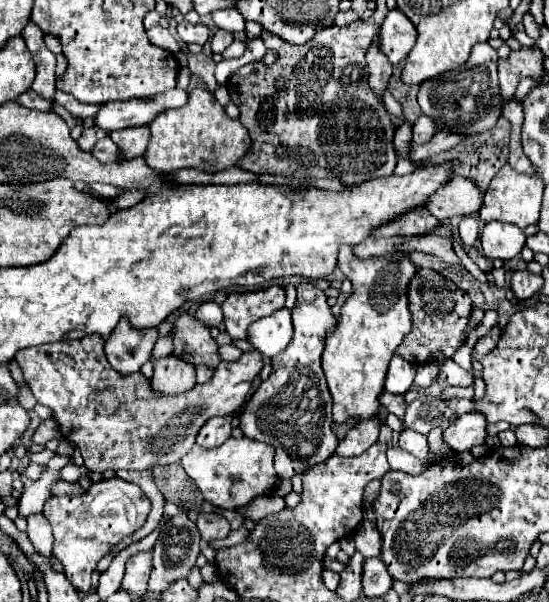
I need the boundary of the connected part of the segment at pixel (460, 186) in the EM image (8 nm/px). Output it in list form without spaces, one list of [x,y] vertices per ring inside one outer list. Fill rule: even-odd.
[[[453,176],[423,206],[439,222],[443,222],[443,220],[455,218],[455,216],[471,216],[471,214],[477,214],[479,208],[481,208],[481,204],[483,204],[483,194],[475,186],[475,182],[469,180],[469,178]]]

